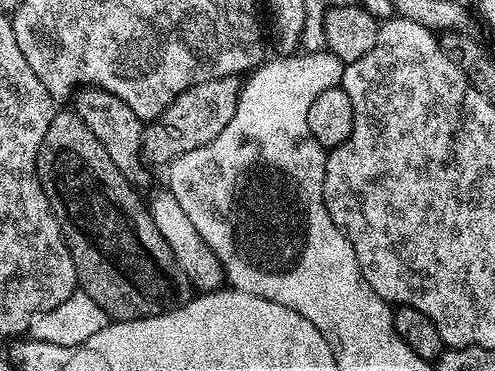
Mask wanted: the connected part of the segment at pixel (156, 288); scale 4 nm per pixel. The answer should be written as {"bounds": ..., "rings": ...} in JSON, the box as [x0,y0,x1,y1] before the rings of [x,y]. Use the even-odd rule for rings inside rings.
{"bounds":[37,111,195,321],"rings":[[[74,111],[54,112],[51,125],[43,135],[43,143],[39,143],[37,181],[47,195],[47,203],[59,223],[61,238],[67,243],[75,263],[80,292],[86,293],[105,312],[106,318],[134,321],[154,317],[179,309],[191,300],[195,290],[183,267],[175,263],[171,247],[163,243],[163,235],[159,235],[159,227],[155,227],[143,197],[141,201],[142,194],[119,171],[103,144],[95,139]]]}

